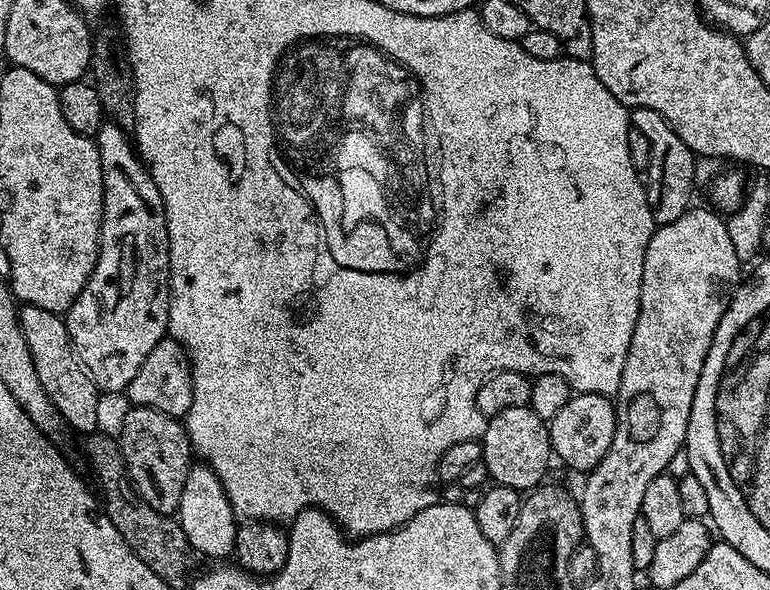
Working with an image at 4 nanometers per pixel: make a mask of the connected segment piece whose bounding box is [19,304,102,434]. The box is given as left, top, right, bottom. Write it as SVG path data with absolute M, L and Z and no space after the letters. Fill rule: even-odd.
M29 304L23 305L19 314L20 329L26 338L26 346L30 346L30 358L34 358L34 371L38 374L38 382L42 382L42 390L46 390L46 398L54 402L58 414L69 429L72 427L79 434L97 431L101 427L102 393L89 378L87 370L72 348L72 339L68 327L64 325L64 316Z

